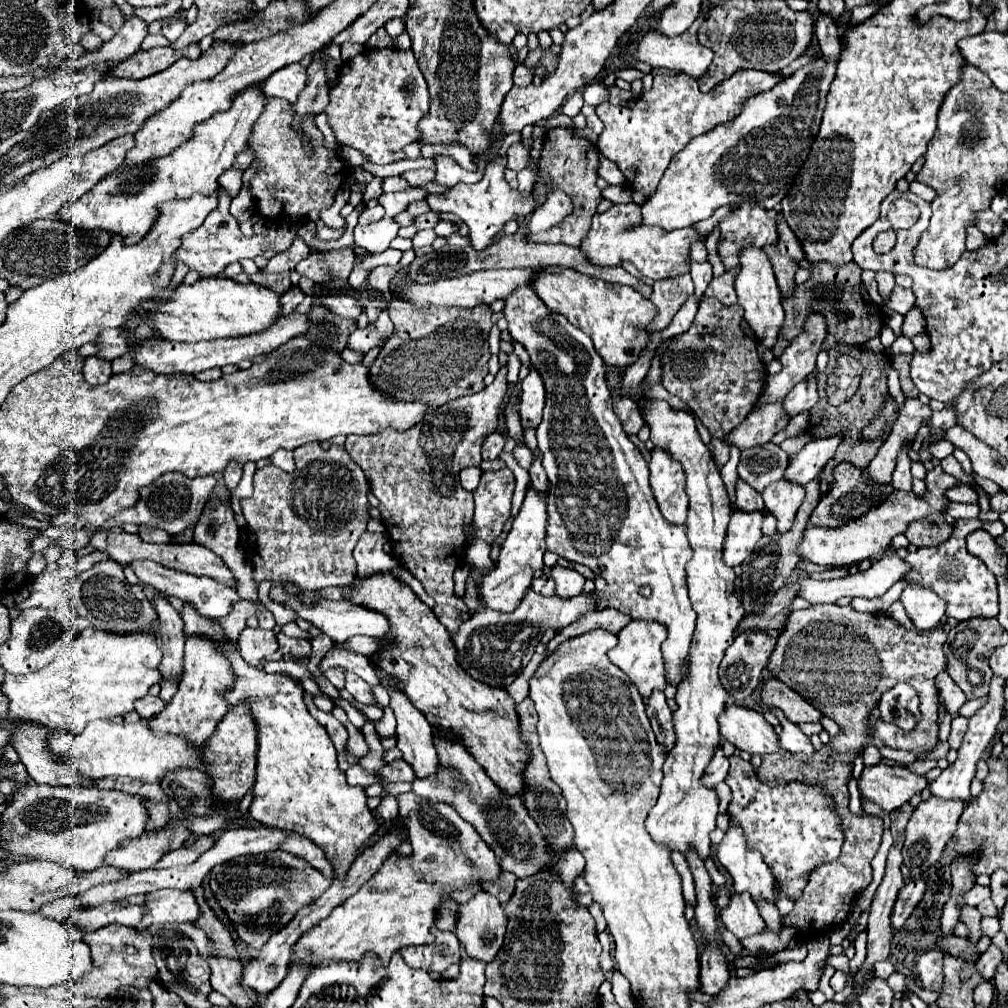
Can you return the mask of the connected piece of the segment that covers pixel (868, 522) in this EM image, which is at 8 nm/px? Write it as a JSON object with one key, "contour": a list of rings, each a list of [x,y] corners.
{"contour":[[[939,465],[927,473],[927,493],[923,497],[917,497],[913,493],[893,491],[889,499],[885,499],[879,507],[873,507],[867,511],[867,515],[861,515],[859,519],[853,519],[851,523],[845,523],[843,527],[815,527],[807,525],[803,531],[803,541],[799,545],[799,557],[817,565],[833,565],[833,567],[849,567],[853,563],[859,563],[863,559],[879,559],[881,553],[889,551],[889,543],[895,535],[903,533],[907,525],[915,519],[923,519],[931,513],[945,513],[947,497],[945,492],[953,487],[957,480],[950,474],[945,473]]]}

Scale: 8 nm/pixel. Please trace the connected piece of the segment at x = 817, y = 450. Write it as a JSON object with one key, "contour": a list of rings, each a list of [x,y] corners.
{"contour":[[[829,437],[829,439],[817,439],[807,443],[791,461],[785,471],[785,479],[791,479],[791,483],[805,485],[811,479],[817,479],[825,463],[835,455],[835,449],[841,445],[841,439]]]}

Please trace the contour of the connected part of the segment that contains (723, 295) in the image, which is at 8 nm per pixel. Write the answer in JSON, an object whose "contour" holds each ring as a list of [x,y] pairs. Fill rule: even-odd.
{"contour":[[[729,269],[729,271],[725,271],[723,275],[719,275],[719,277],[715,277],[711,283],[709,283],[709,287],[707,287],[707,291],[703,293],[703,297],[717,297],[723,305],[735,305],[737,303],[737,297],[735,297],[735,275],[737,275],[737,271],[735,269]]]}

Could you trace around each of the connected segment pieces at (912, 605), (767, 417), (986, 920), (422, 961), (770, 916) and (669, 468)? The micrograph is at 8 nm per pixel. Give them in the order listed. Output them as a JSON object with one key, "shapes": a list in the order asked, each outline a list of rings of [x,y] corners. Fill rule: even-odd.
{"shapes":[[[[909,585],[903,589],[899,601],[917,629],[929,629],[945,615],[945,601],[923,585]]],[[[779,401],[773,405],[765,405],[759,411],[751,411],[747,415],[747,419],[743,419],[743,423],[739,427],[735,427],[735,431],[731,431],[731,435],[727,435],[727,439],[723,439],[723,441],[727,445],[735,445],[739,451],[743,451],[747,447],[767,443],[787,423],[789,423],[789,419],[787,419],[787,415],[783,415],[783,405]]],[[[983,917],[981,919],[981,931],[983,931],[983,935],[987,935],[987,937],[993,937],[997,931],[999,931],[999,919],[997,917]]],[[[435,931],[435,941],[401,949],[403,961],[413,969],[443,973],[451,963],[461,961],[461,943],[451,931]]],[[[763,899],[755,901],[755,905],[757,905],[757,909],[759,909],[759,915],[761,915],[763,921],[767,923],[767,929],[779,931],[779,929],[781,929],[781,923],[779,923],[779,911],[777,911],[777,907],[775,907],[773,903],[763,901]]],[[[655,449],[649,469],[653,475],[651,489],[663,517],[673,525],[683,525],[687,517],[683,467],[677,461],[673,461],[663,449]]]]}

